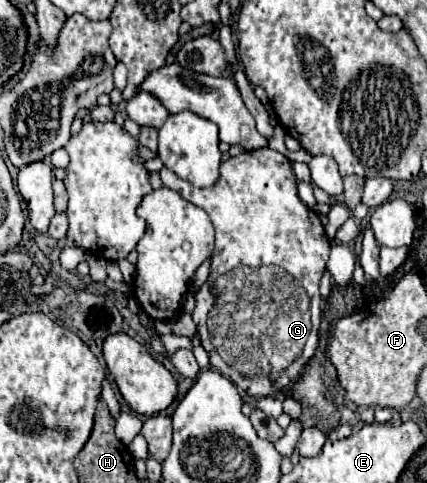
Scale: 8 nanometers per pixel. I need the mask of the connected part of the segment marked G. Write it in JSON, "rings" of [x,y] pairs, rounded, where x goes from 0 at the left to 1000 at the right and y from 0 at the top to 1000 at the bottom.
{"rings":[[[623,302],[534,327],[515,344],[515,369],[496,389],[459,389],[393,348],[375,352],[375,369],[389,389],[412,393],[431,414],[473,431],[506,472],[492,571],[459,605],[459,638],[450,646],[450,663],[464,679],[468,708],[492,737],[496,762],[520,778],[534,778],[581,820],[642,820],[703,778],[745,720],[754,650],[745,588],[773,526],[773,497],[745,443],[698,410],[679,331]]]}

